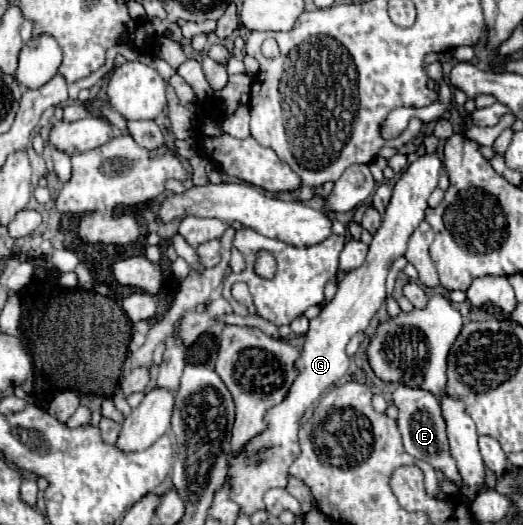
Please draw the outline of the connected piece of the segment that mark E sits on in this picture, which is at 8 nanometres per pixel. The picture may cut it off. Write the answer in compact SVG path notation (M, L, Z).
M398 385L394 395L392 395L394 405L400 409L398 413L398 425L400 425L400 433L402 433L402 441L404 441L404 449L420 459L430 463L436 471L442 471L446 479L454 481L456 485L462 485L462 477L458 473L456 461L450 455L450 447L448 447L448 437L446 437L446 423L442 419L440 413L440 405L436 401L436 397L424 389L408 389L406 385Z

